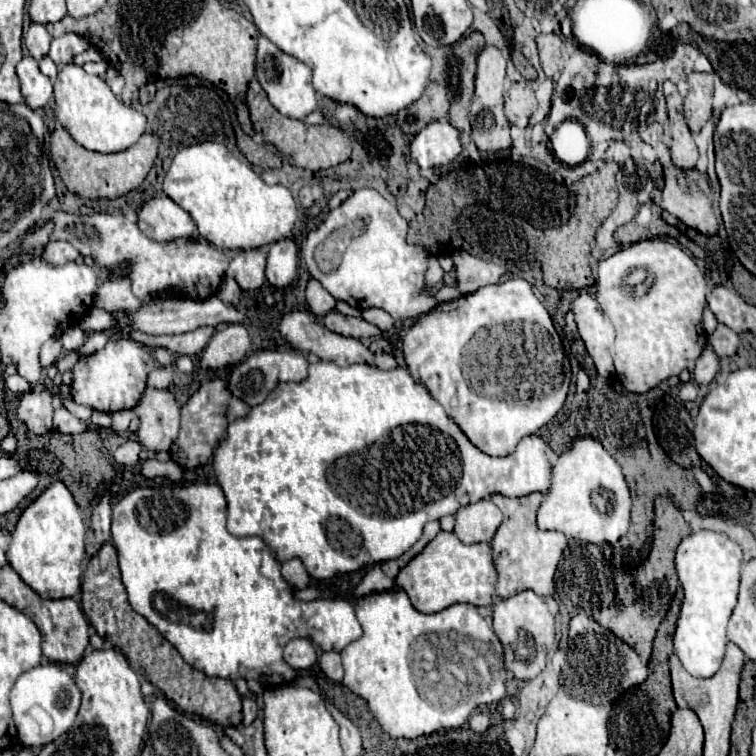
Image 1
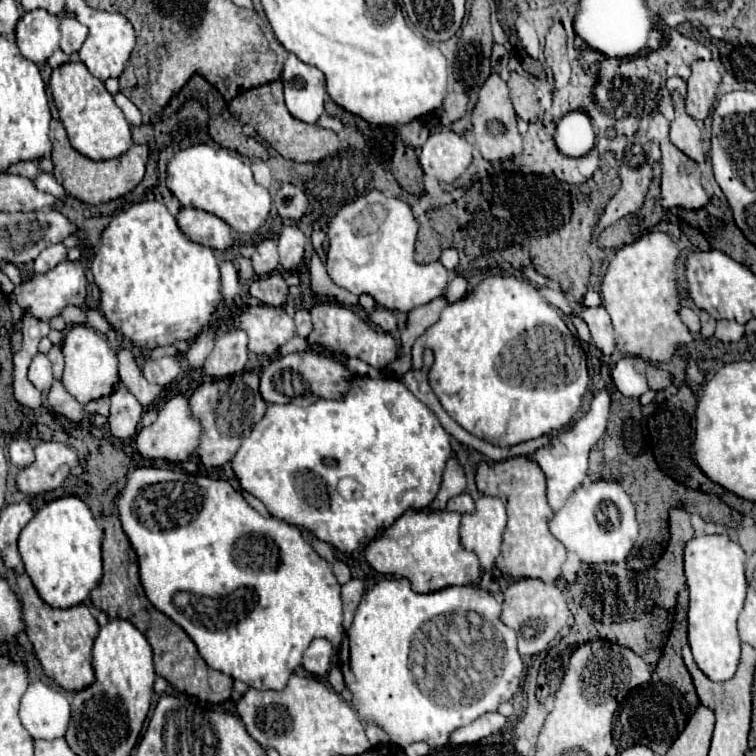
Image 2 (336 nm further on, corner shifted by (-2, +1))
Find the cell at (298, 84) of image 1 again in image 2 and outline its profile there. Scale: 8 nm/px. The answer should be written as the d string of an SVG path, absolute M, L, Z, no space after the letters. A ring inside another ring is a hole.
M288 54L282 84L288 112L302 122L316 122L324 114L326 80L324 74L310 64L304 64L294 54Z

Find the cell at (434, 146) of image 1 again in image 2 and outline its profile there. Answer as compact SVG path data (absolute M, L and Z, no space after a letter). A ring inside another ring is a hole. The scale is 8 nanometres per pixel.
M450 128L432 134L420 150L420 164L424 174L440 182L452 184L458 180L472 162L472 144Z

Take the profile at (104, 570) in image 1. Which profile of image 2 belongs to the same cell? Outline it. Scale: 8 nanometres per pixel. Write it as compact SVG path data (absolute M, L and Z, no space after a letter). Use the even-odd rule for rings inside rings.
M112 516L106 522L104 542L102 542L102 558L104 558L104 576L102 576L100 586L94 588L90 594L92 604L96 608L104 610L110 620L114 620L114 618L130 620L142 634L146 634L148 642L154 650L154 666L156 666L158 676L166 678L180 692L192 694L204 702L212 702L212 704L226 702L232 694L232 678L218 672L218 670L208 668L204 658L198 656L198 650L196 650L196 644L192 642L192 638L176 622L172 622L166 614L162 614L160 610L156 610L150 604L150 600L146 598L142 584L140 584L138 566L136 566L136 562L138 562L136 552L130 546L130 540L124 534L120 520L116 516Z

